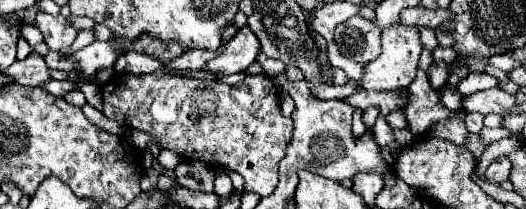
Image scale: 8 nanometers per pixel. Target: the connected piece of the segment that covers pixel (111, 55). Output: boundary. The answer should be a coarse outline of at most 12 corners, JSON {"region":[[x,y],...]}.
{"region":[[95,41],[69,57],[49,51],[47,67],[81,69],[87,77],[113,67],[111,43]]}

